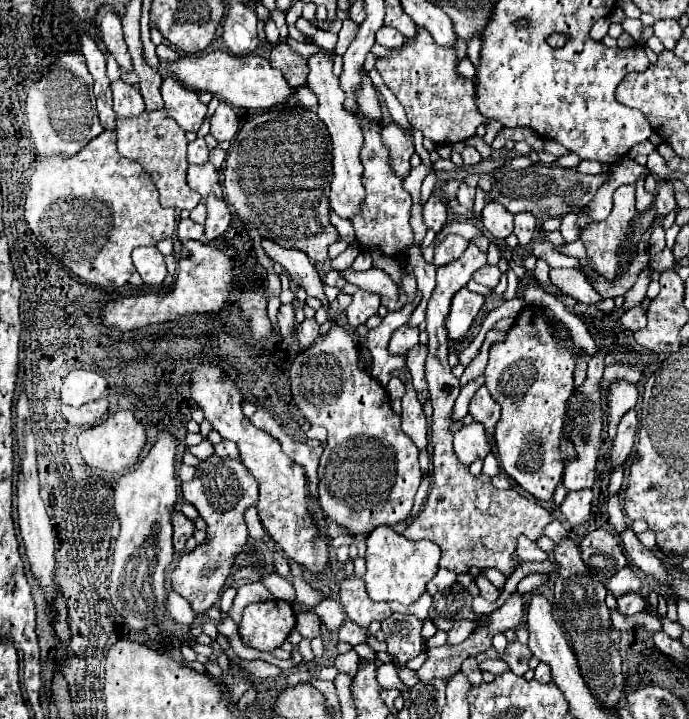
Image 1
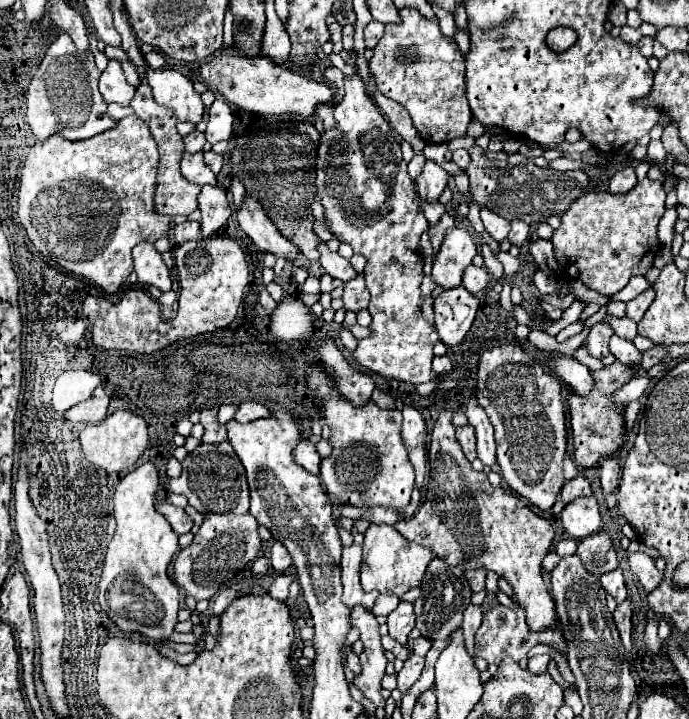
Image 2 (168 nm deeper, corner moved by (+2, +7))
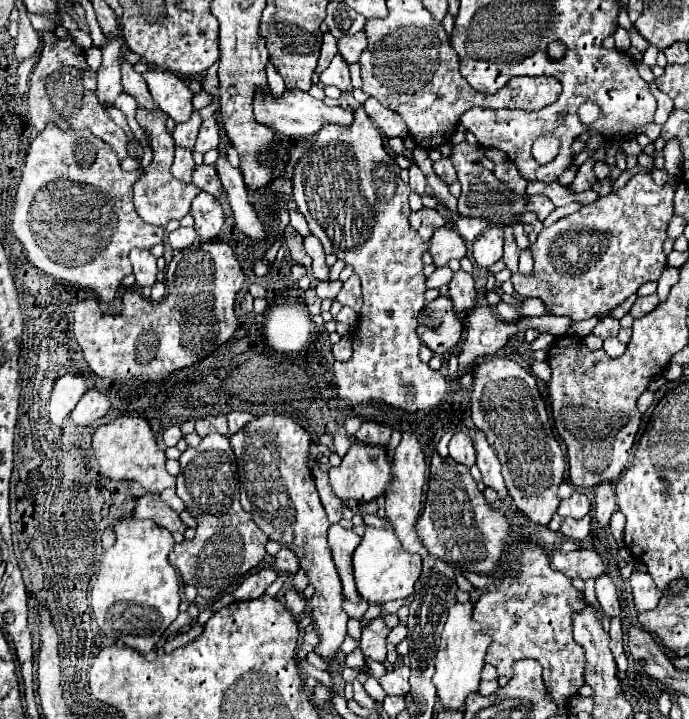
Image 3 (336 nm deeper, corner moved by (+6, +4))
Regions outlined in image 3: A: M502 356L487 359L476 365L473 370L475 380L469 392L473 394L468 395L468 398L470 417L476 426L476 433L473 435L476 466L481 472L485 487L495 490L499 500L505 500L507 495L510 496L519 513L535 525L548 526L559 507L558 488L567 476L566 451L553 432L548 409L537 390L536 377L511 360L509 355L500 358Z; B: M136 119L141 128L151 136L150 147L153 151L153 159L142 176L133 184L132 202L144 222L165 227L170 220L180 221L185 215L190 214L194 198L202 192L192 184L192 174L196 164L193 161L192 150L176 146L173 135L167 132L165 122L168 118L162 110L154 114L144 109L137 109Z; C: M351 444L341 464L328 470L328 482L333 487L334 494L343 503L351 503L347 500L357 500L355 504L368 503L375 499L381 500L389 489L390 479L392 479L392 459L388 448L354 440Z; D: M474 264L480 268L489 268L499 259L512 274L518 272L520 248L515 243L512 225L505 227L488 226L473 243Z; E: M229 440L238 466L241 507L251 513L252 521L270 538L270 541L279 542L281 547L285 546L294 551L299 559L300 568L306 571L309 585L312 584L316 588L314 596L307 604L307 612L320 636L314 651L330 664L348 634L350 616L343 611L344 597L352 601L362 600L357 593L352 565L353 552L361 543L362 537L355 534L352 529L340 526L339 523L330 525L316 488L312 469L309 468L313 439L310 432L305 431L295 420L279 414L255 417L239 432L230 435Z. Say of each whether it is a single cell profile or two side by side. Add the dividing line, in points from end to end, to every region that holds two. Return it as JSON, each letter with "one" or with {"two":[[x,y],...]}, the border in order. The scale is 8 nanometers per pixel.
{"A":{"two":[[476,431],[478,430],[484,436],[492,448],[501,466],[501,475],[508,494]]},"B":{"two":[[176,146],[173,151],[170,171],[174,177],[191,183]]},"C":"one","D":{"two":[[503,227],[503,243],[502,258]]},"E":{"two":[[330,525],[327,529],[326,542],[333,565],[341,582],[344,596]]}}

